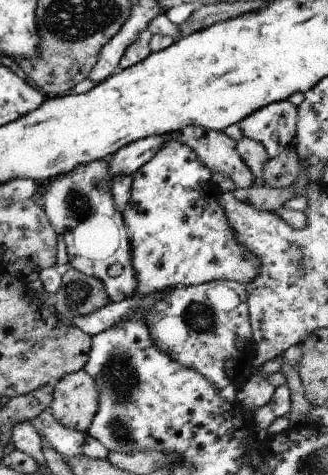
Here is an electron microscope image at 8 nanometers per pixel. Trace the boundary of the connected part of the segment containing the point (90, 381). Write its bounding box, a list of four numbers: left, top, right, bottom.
[49,370,99,432]

